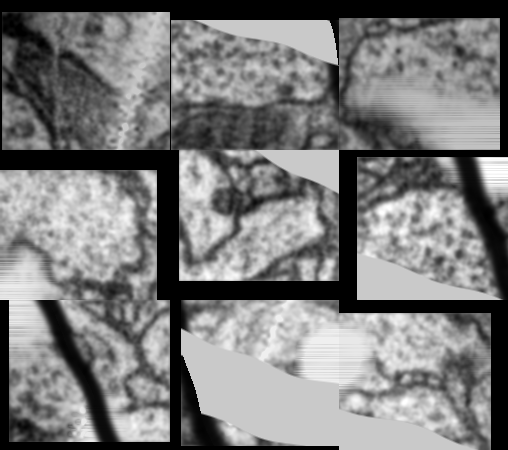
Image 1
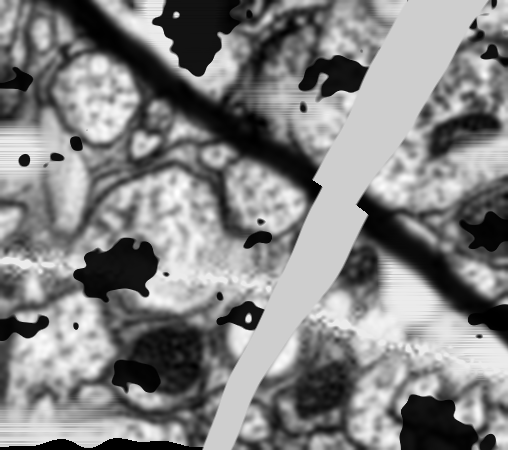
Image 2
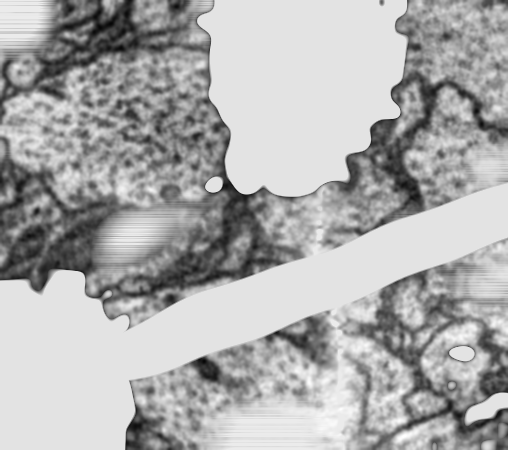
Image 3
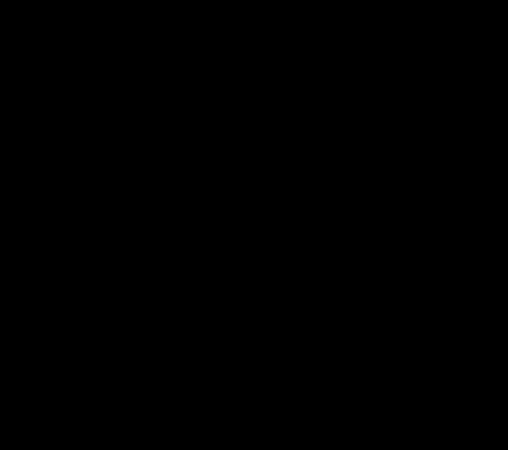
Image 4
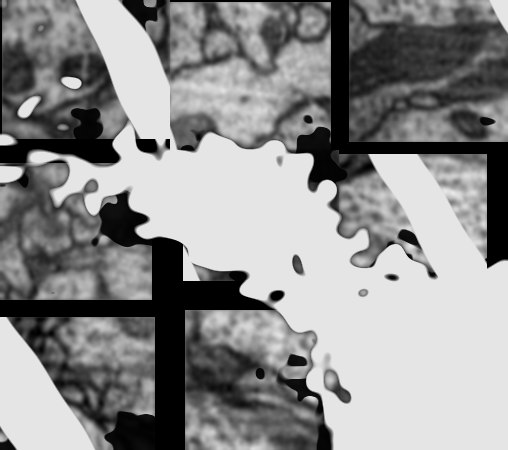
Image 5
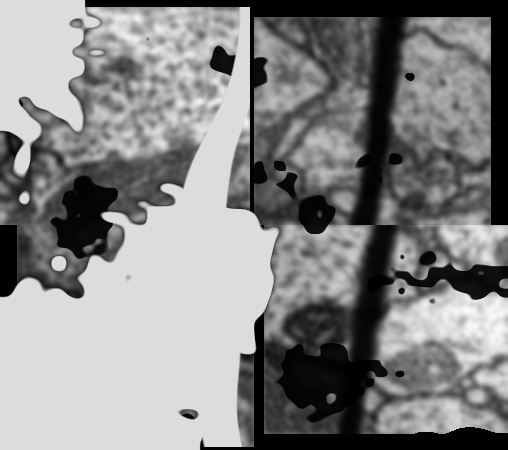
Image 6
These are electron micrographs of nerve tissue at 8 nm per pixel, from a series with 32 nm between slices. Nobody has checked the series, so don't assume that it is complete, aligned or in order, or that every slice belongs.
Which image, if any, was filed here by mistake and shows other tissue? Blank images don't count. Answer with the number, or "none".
2

